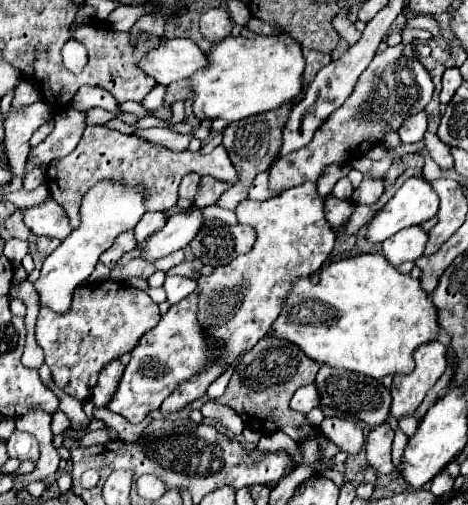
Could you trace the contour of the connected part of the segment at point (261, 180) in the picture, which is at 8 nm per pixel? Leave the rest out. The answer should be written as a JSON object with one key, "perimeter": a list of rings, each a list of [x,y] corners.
{"perimeter":[[[260,172],[256,176],[256,180],[250,186],[250,198],[254,198],[254,200],[272,198],[272,190],[268,188],[268,172]]]}

